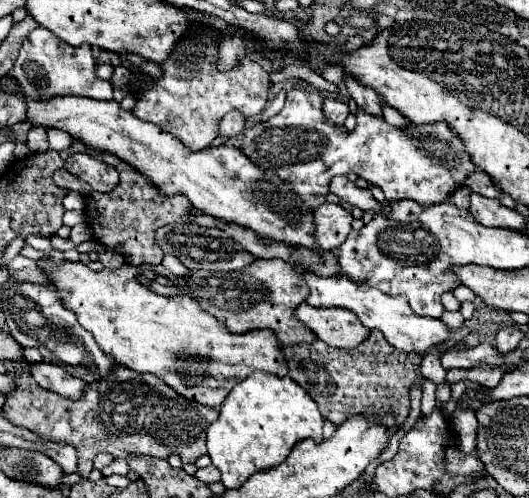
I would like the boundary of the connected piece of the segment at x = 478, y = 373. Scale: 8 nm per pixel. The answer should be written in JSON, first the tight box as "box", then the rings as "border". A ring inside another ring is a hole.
{"box":[448,366,506,386],"border":[[[478,366],[474,370],[448,370],[448,382],[460,382],[460,380],[470,380],[470,382],[478,382],[482,386],[496,386],[498,380],[502,378],[502,374],[506,372],[506,368],[490,368],[490,366]]]}

